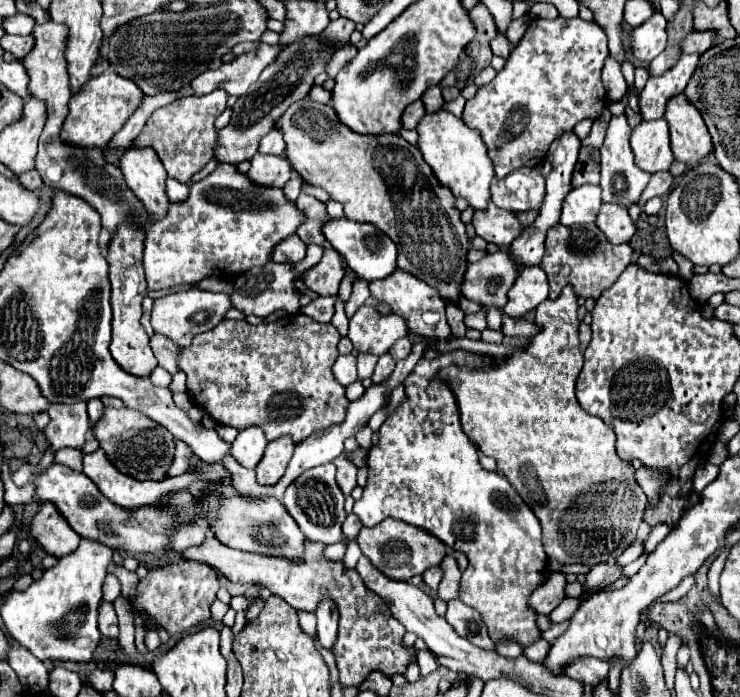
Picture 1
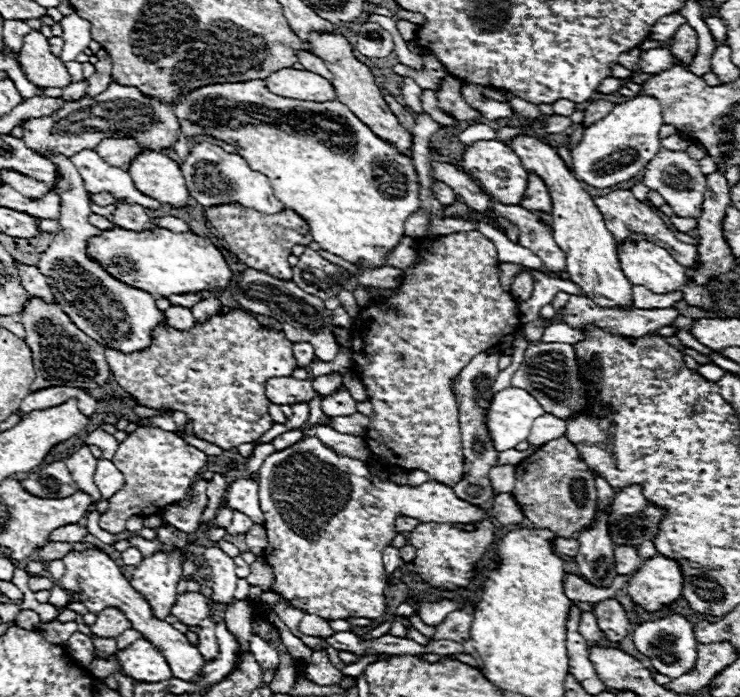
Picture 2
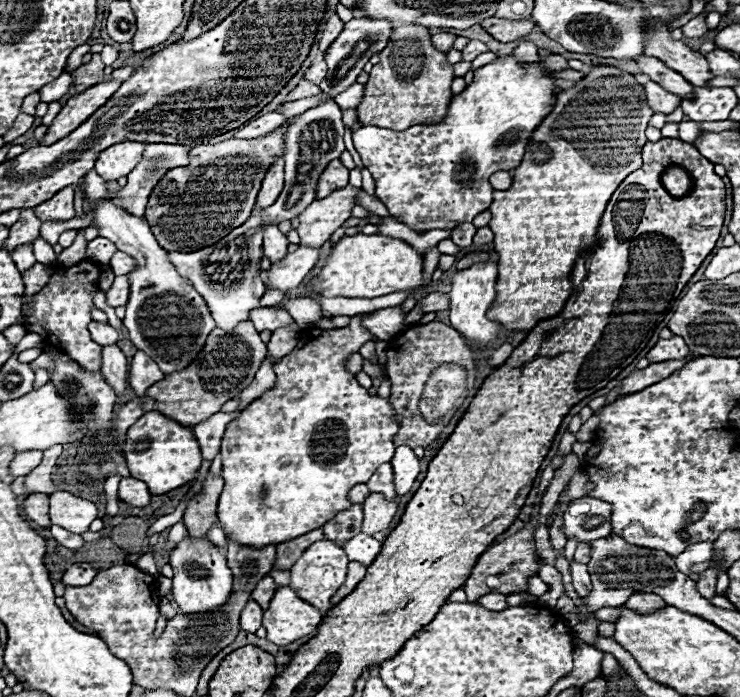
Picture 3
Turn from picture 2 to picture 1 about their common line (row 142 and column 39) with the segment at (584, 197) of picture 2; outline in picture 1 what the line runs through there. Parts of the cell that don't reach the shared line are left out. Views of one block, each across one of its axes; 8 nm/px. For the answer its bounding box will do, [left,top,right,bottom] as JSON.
[28,504,80,558]

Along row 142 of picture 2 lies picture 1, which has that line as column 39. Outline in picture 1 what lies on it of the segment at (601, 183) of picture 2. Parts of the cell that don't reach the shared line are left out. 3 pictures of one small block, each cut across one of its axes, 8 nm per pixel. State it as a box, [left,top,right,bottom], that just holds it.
[1,538,112,662]

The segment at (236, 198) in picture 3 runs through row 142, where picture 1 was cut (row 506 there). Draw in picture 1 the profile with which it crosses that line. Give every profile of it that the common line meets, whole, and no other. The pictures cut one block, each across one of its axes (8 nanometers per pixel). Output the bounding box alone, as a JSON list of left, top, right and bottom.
[198,480,306,558]

